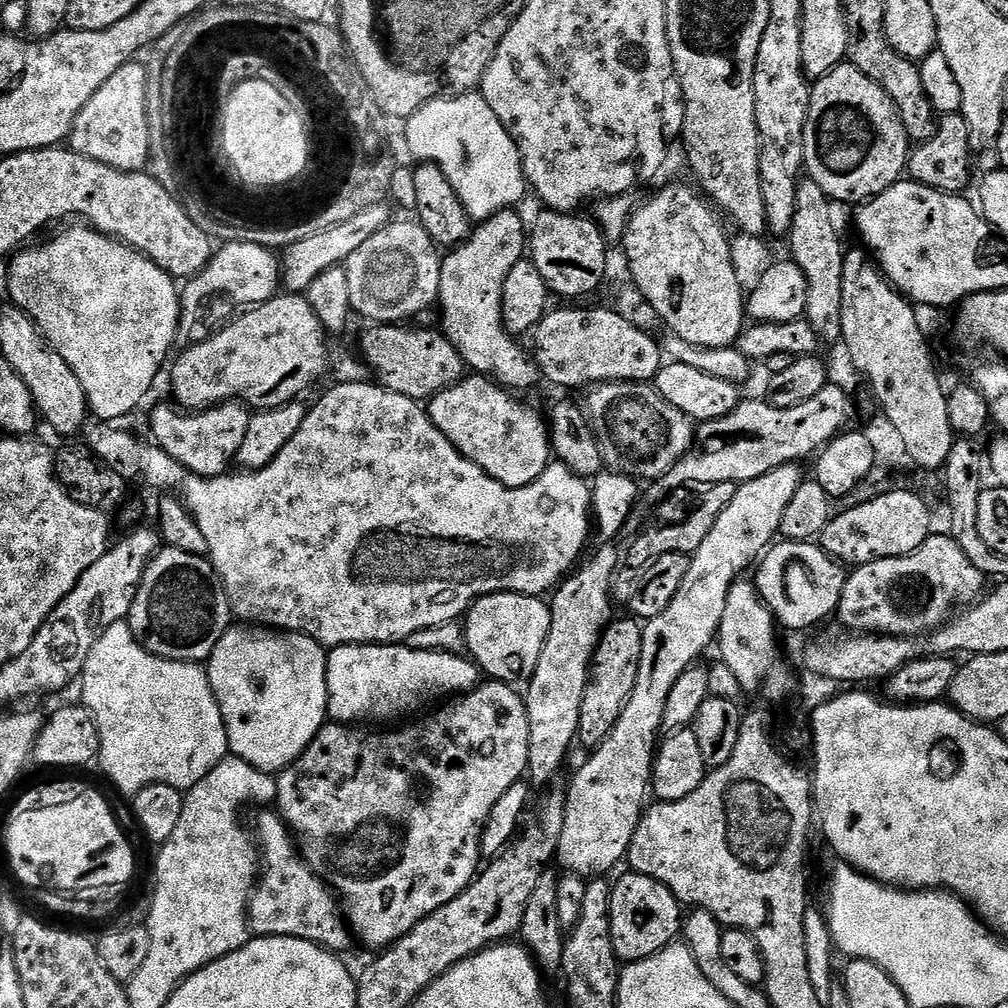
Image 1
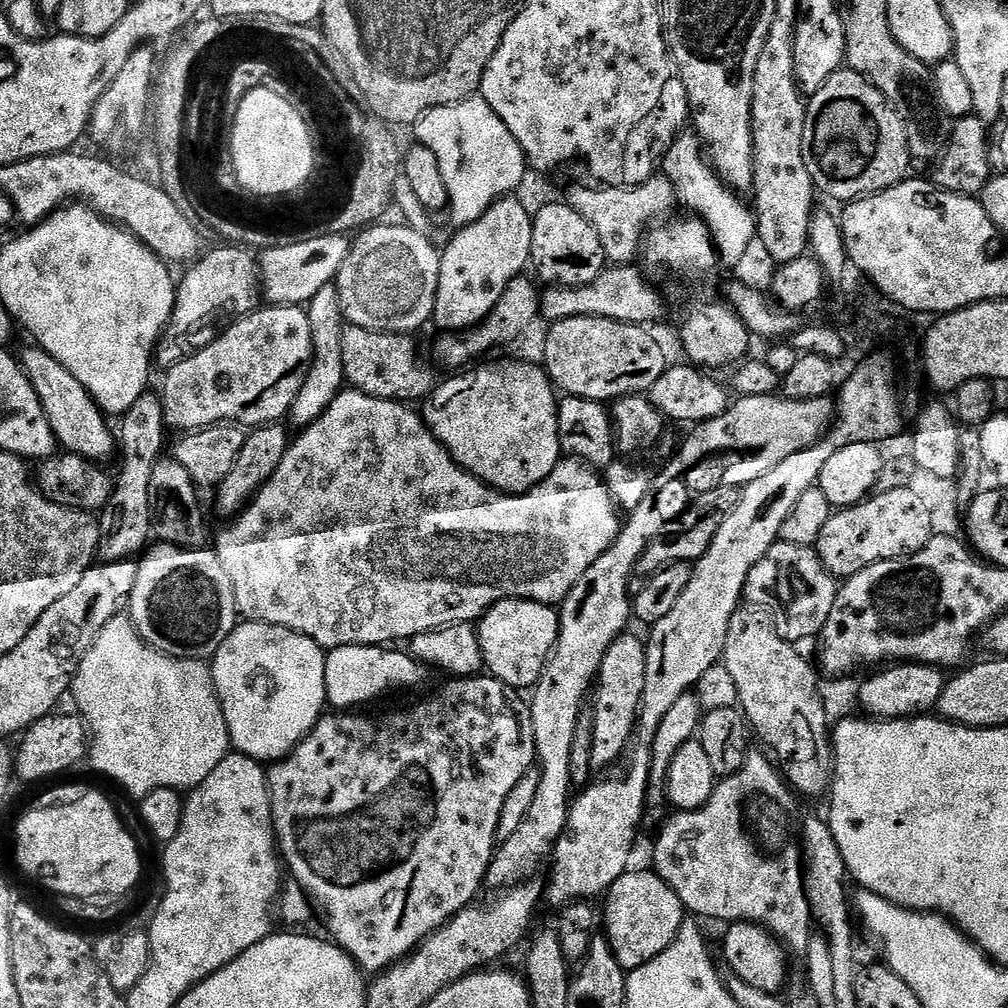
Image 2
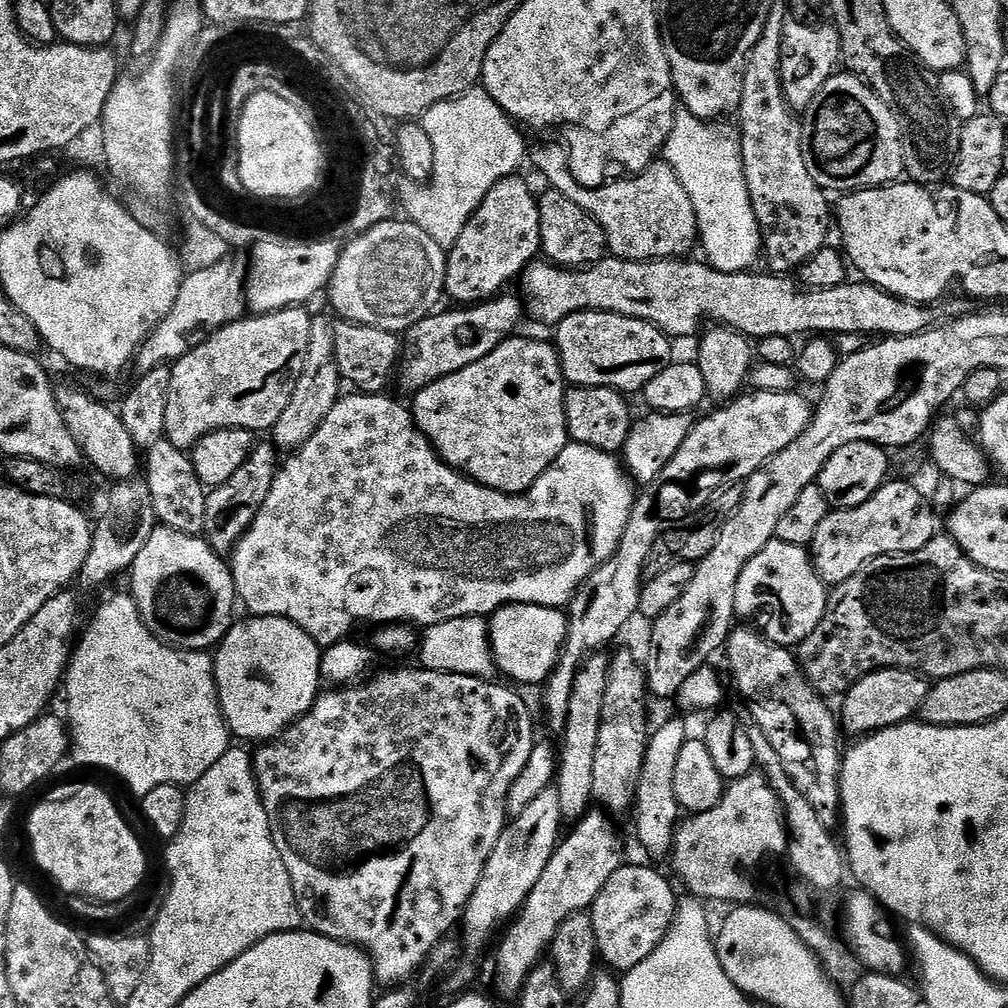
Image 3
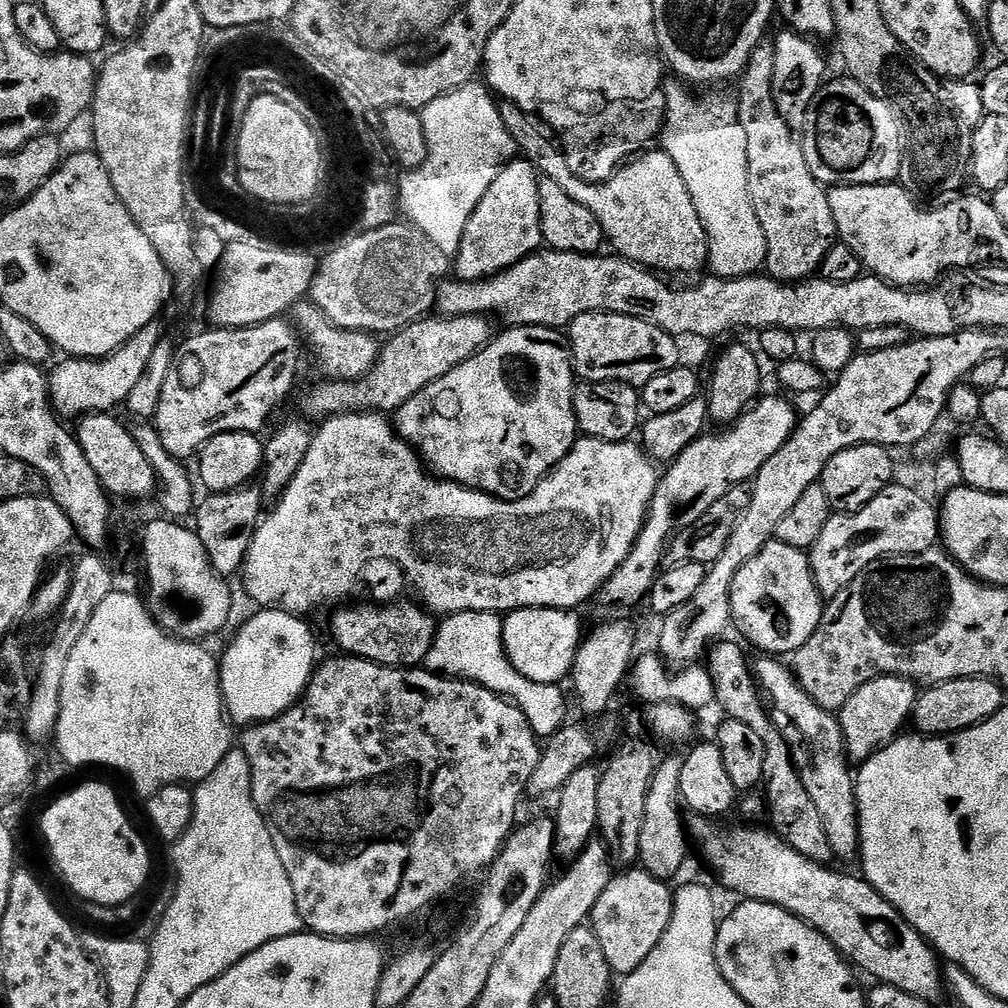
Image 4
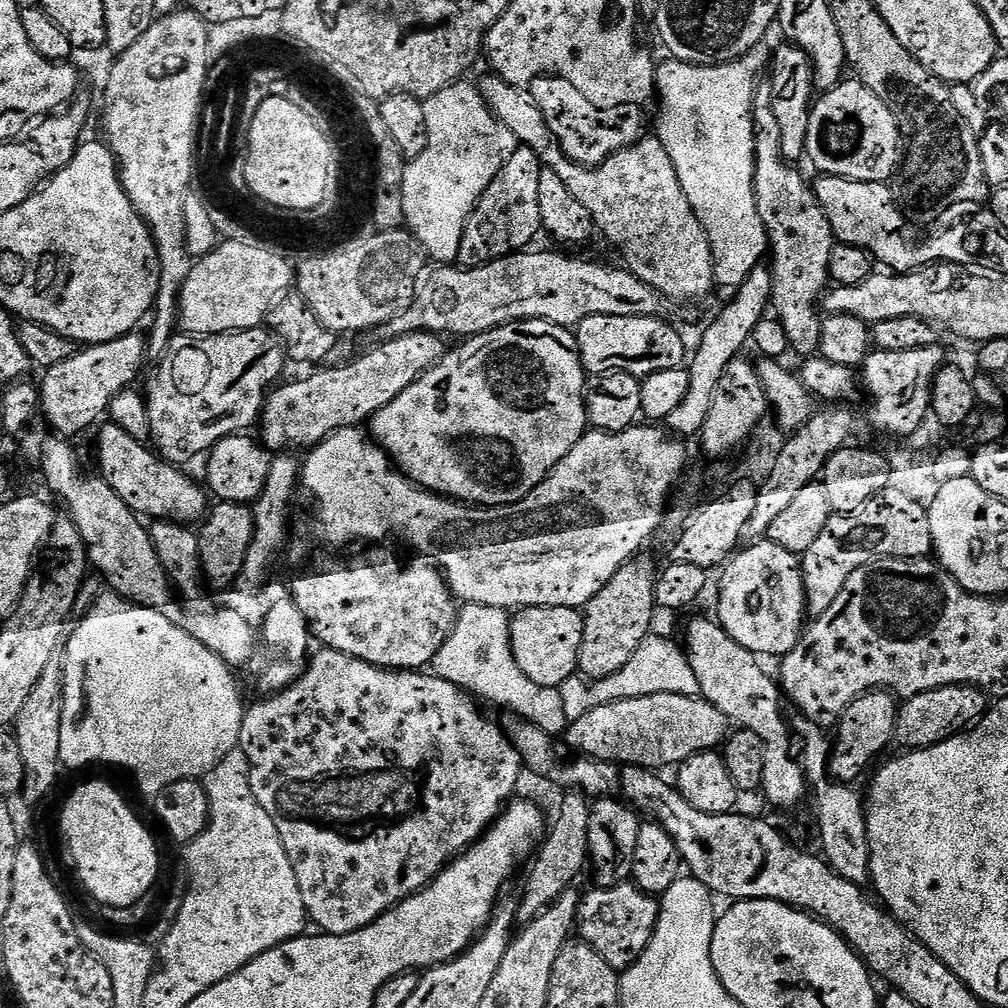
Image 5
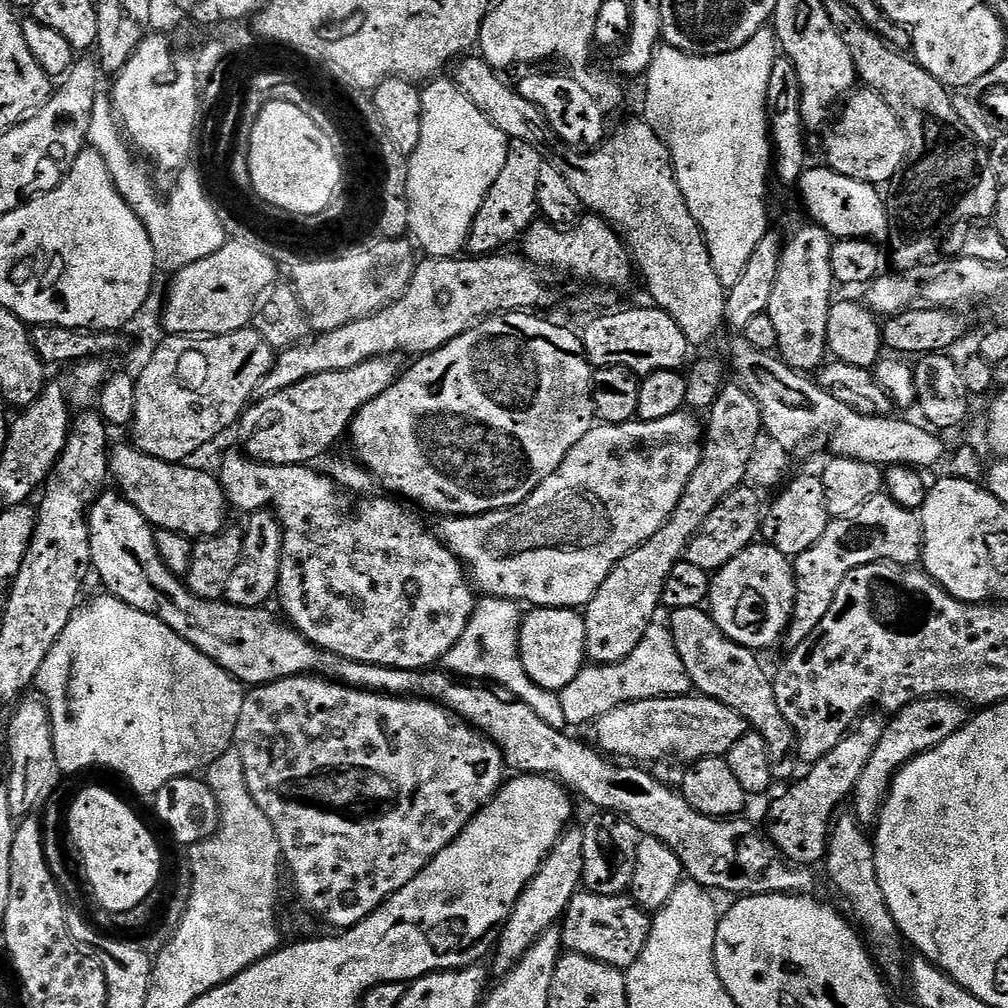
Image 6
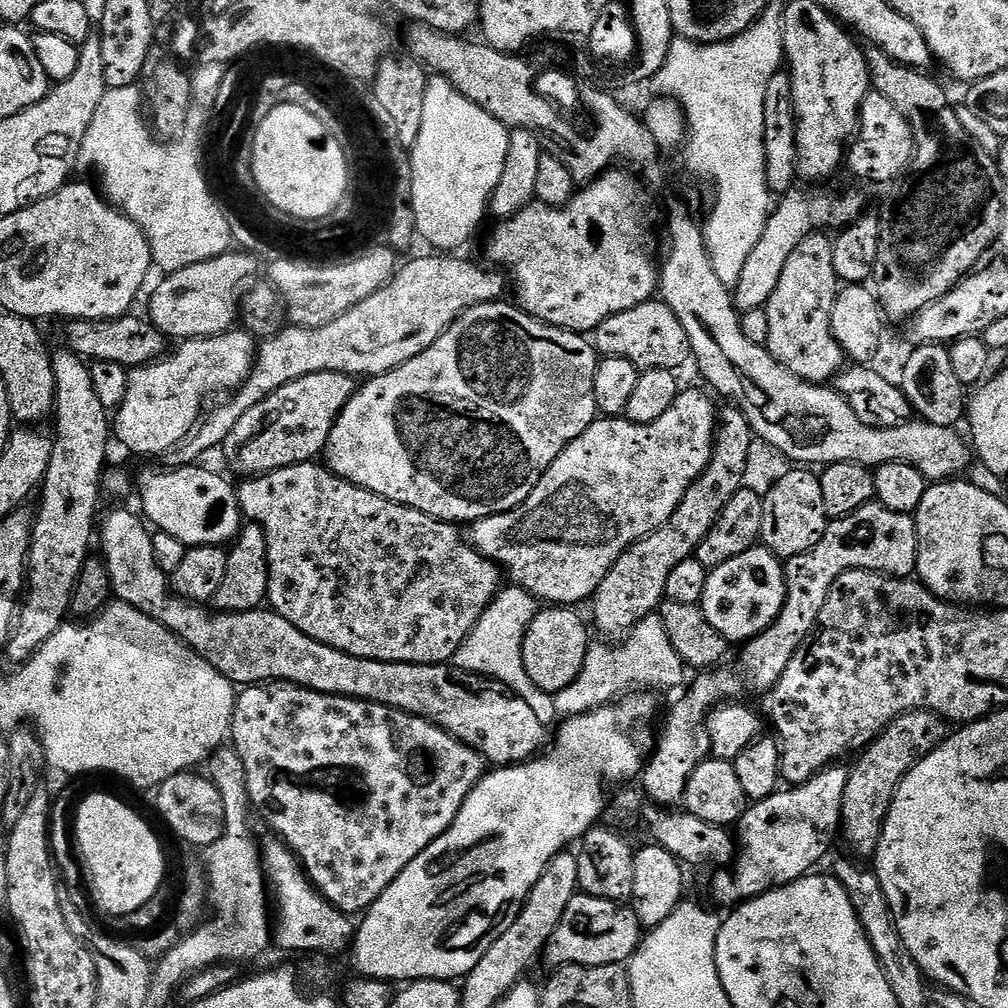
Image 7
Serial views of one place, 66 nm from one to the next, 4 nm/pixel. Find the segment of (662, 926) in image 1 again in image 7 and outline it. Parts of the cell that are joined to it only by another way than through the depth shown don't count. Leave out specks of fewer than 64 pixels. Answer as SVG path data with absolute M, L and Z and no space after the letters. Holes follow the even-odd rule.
M576 895L566 906L558 930L550 934L550 942L542 953L543 963L552 964L553 969L563 968L565 964L578 966L606 966L624 964L631 960L640 947L642 929L635 912L627 903L615 904L613 900L603 900L597 896Z

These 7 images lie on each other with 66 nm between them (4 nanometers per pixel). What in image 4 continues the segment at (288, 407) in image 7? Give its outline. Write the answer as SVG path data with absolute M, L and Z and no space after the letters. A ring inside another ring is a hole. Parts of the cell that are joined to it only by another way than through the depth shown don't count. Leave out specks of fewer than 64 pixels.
M449 316L435 318L436 320L430 319L421 318L408 327L400 329L399 332L389 335L388 344L386 340L379 362L374 366L374 370L370 370L370 374L359 383L324 382L328 384L316 387L304 404L307 414L318 418L317 420L325 420L329 416L338 416L346 412L378 411L382 414L395 414L406 402L410 402L410 398L414 398L414 394L426 390L430 382L438 382L438 378L450 374L454 366L460 366L462 362L474 358L474 354L478 354L478 350L485 348L494 335L493 321L486 316Z

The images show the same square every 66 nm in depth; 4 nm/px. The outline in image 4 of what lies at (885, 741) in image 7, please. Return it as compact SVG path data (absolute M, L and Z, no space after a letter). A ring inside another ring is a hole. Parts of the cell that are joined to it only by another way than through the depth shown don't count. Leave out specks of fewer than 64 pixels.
M984 676L947 680L925 689L925 692L923 689L917 695L911 719L911 723L916 724L915 731L922 736L951 736L954 732L961 732L988 720L1006 704L1005 689L996 681L987 680Z

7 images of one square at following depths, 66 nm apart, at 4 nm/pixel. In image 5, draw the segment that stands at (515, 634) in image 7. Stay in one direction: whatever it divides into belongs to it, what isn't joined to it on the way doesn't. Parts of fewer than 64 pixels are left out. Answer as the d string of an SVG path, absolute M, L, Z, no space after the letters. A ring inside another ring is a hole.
M464 604L457 611L454 630L446 638L440 653L432 659L431 671L481 701L489 700L492 704L509 708L512 711L509 713L529 720L548 736L559 737L568 731L570 723L566 718L566 710L562 707L560 689L538 686L538 682L530 682L530 678L522 674L512 653L511 629L512 621L505 609Z

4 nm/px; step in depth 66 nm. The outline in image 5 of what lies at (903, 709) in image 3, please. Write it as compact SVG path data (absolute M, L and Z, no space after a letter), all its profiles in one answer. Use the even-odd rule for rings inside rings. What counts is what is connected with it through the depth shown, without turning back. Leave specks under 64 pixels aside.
M887 690L864 692L847 710L840 715L838 731L840 737L835 737L830 757L830 772L839 783L855 785L856 779L873 767L872 759L887 746L893 743L896 735L896 713L898 711L897 697Z

